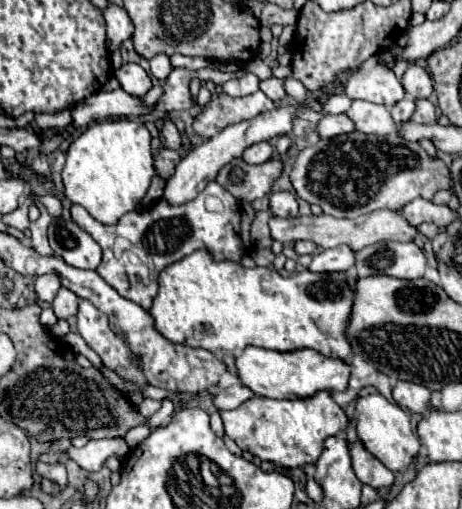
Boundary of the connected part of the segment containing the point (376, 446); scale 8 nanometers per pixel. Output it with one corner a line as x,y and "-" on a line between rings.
367,395
357,401
357,437
363,447
393,473
405,471
419,453
419,437
411,429
409,415
383,395

